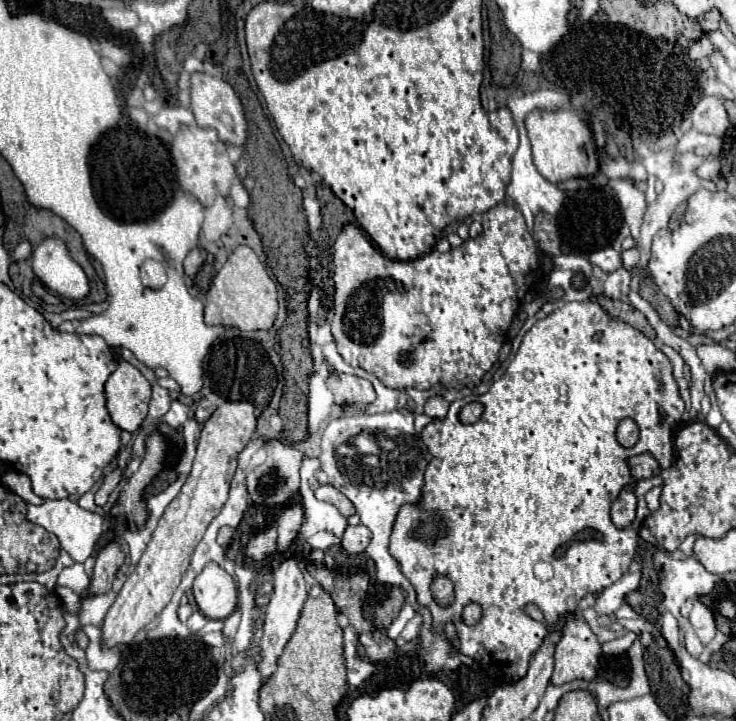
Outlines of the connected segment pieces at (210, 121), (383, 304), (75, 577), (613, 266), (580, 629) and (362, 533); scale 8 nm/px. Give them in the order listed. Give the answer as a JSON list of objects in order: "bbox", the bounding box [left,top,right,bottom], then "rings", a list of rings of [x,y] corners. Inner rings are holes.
[{"bbox":[191,74,247,146],"rings":[[[209,74],[191,76],[191,110],[195,114],[199,128],[213,128],[219,134],[219,140],[227,146],[243,146],[247,138],[247,122],[243,116],[243,106],[235,90],[221,78]]]},{"bbox":[331,202,540,390],"rings":[[[501,202],[499,206],[487,210],[481,218],[481,224],[483,224],[483,232],[475,238],[475,240],[465,240],[461,246],[457,248],[451,248],[449,252],[429,252],[421,258],[415,258],[415,260],[391,260],[387,256],[383,256],[373,244],[371,240],[367,238],[367,234],[353,226],[353,224],[347,224],[341,234],[337,236],[335,244],[333,244],[333,286],[335,286],[335,316],[333,316],[333,322],[331,322],[331,330],[333,330],[333,338],[335,338],[335,344],[337,344],[337,350],[339,354],[343,356],[343,360],[351,366],[357,366],[357,368],[363,368],[371,374],[375,374],[385,386],[389,388],[399,388],[399,390],[405,390],[405,388],[417,388],[417,390],[429,390],[433,384],[441,382],[445,386],[451,386],[451,388],[461,388],[461,386],[467,386],[467,388],[475,388],[481,380],[483,380],[483,374],[487,370],[491,370],[491,366],[497,362],[499,358],[499,352],[505,338],[507,338],[507,330],[511,326],[511,320],[517,312],[517,308],[521,306],[521,300],[527,292],[525,288],[525,276],[533,270],[533,268],[540,267],[539,256],[537,256],[537,246],[535,246],[535,240],[531,238],[531,234],[527,232],[525,228],[525,218],[521,216],[521,212],[505,202]]]},{"bbox":[57,562,87,590],"rings":[[[75,562],[73,566],[63,568],[61,574],[59,574],[57,584],[59,584],[59,586],[67,586],[69,590],[85,590],[85,586],[87,586],[87,578],[85,578],[83,564]]]},{"bbox":[589,246,621,274],"rings":[[[611,246],[593,252],[593,254],[589,256],[589,262],[595,264],[595,266],[599,266],[599,268],[601,268],[603,272],[607,272],[607,274],[615,272],[617,268],[621,268],[621,256],[619,256],[619,252],[615,252]]]},{"bbox":[389,298,685,686],"rings":[[[589,298],[589,300],[583,300],[583,302],[567,302],[565,306],[557,308],[555,312],[551,312],[547,318],[537,320],[531,326],[531,330],[523,336],[521,346],[519,346],[515,358],[511,360],[507,372],[501,376],[501,380],[493,382],[493,386],[489,388],[487,394],[483,394],[483,396],[475,396],[473,394],[473,396],[465,396],[461,400],[451,402],[449,414],[443,420],[433,420],[421,432],[421,440],[425,442],[425,446],[429,448],[433,458],[431,458],[431,462],[425,468],[421,500],[417,504],[403,504],[399,508],[399,512],[397,512],[397,520],[393,524],[393,532],[391,532],[391,538],[389,538],[389,554],[399,562],[399,568],[403,572],[403,576],[413,584],[413,588],[417,592],[417,602],[431,610],[435,634],[445,634],[445,626],[449,622],[453,622],[455,628],[457,628],[457,638],[459,638],[459,654],[471,656],[481,666],[481,670],[485,674],[489,674],[489,676],[493,676],[493,678],[497,678],[497,680],[501,680],[505,684],[513,684],[513,682],[517,682],[517,680],[521,680],[525,676],[533,654],[539,650],[541,642],[547,636],[549,626],[555,626],[559,620],[563,620],[561,638],[555,644],[555,654],[553,654],[555,670],[553,670],[553,676],[551,676],[551,684],[561,686],[561,684],[577,680],[577,678],[587,680],[587,682],[593,680],[593,676],[597,674],[597,664],[599,664],[599,656],[601,656],[601,644],[599,644],[597,636],[593,634],[593,630],[589,628],[589,624],[583,622],[583,620],[577,620],[577,604],[579,604],[579,600],[585,594],[595,594],[595,592],[601,592],[607,586],[615,584],[629,570],[629,564],[633,562],[637,540],[639,540],[639,526],[649,516],[649,508],[645,504],[645,494],[651,488],[663,484],[661,476],[653,476],[653,478],[645,478],[645,480],[635,482],[633,492],[637,496],[637,516],[635,516],[631,526],[621,528],[621,530],[615,528],[615,524],[611,522],[611,514],[609,514],[611,504],[613,504],[613,500],[619,496],[619,492],[625,486],[633,484],[631,470],[627,466],[627,458],[629,456],[651,452],[657,458],[657,462],[661,464],[661,468],[669,468],[671,466],[671,458],[673,458],[673,430],[679,426],[683,412],[685,412],[685,404],[683,404],[683,400],[679,396],[679,388],[677,388],[677,382],[673,378],[673,368],[671,368],[669,358],[643,332],[639,332],[637,328],[629,326],[623,320],[617,320],[617,318],[609,316],[601,308],[601,304],[597,304],[595,300]],[[473,400],[481,402],[485,406],[485,412],[475,424],[461,424],[459,410],[467,402],[473,402]],[[623,418],[633,418],[637,422],[637,426],[639,426],[639,442],[633,448],[623,448],[617,442],[617,438],[615,438],[617,424]],[[435,574],[447,576],[455,584],[455,602],[449,608],[441,608],[435,600],[431,600],[429,586],[431,586],[431,580],[433,580]],[[469,602],[477,602],[483,608],[483,616],[481,616],[479,624],[475,624],[475,626],[467,626],[461,620],[461,612],[463,612],[463,608]],[[527,602],[533,602],[533,604],[537,604],[543,610],[545,624],[535,622],[533,618],[529,618],[523,612],[523,606]]]},{"bbox":[341,524,371,554],"rings":[[[359,524],[359,526],[347,526],[345,532],[343,532],[343,536],[341,536],[341,546],[349,554],[361,554],[367,548],[369,538],[371,538],[371,532],[363,524]]]}]

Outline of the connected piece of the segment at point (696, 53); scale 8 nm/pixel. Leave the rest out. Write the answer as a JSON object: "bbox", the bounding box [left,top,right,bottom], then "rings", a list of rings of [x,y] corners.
{"bbox":[689,36,713,60],"rings":[[[703,36],[701,40],[697,40],[697,42],[693,42],[691,44],[691,50],[689,50],[689,56],[691,56],[691,60],[701,60],[701,58],[709,58],[713,54],[713,46],[711,46],[711,42]]]}

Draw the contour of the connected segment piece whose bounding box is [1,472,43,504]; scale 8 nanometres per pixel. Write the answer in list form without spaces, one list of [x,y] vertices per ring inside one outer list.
[[[5,472],[3,478],[1,478],[1,482],[3,482],[11,492],[15,492],[17,496],[21,496],[21,498],[23,498],[25,502],[29,502],[29,504],[41,504],[41,502],[43,502],[43,498],[39,498],[39,496],[33,494],[33,490],[31,490],[31,480],[29,480],[29,476],[25,476],[25,474]]]

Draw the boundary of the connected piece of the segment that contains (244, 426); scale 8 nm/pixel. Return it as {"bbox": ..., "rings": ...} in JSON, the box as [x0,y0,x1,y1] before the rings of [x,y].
{"bbox":[101,402,255,648],"rings":[[[223,402],[211,418],[203,424],[193,468],[181,488],[181,492],[171,500],[169,508],[161,516],[147,550],[143,552],[137,568],[123,584],[113,606],[109,608],[101,624],[101,644],[105,648],[115,648],[119,644],[131,644],[135,634],[143,630],[161,610],[169,604],[173,592],[177,590],[189,558],[203,538],[209,522],[223,508],[229,484],[237,468],[237,456],[247,446],[255,434],[255,408],[249,402]]]}

